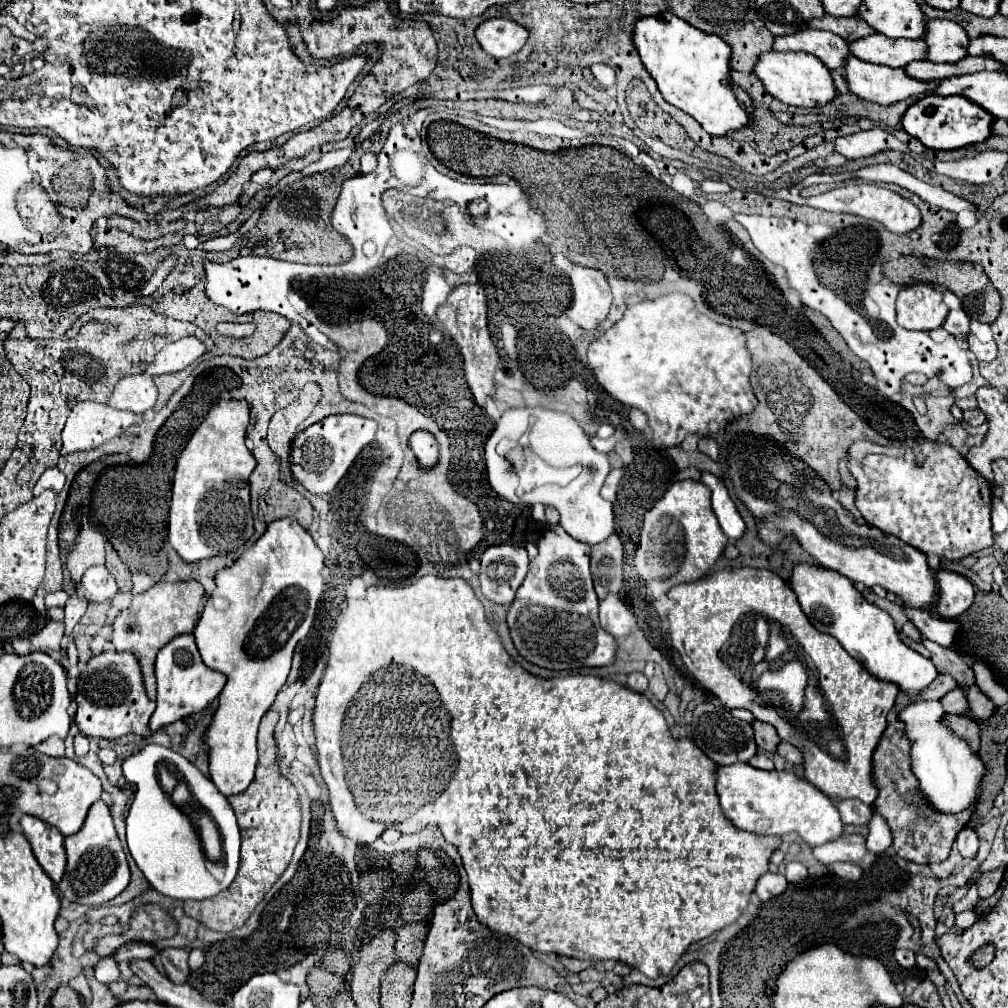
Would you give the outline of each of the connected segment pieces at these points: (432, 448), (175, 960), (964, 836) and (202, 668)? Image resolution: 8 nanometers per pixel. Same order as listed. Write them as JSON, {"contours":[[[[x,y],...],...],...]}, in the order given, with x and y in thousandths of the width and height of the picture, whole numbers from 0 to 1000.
{"contours":[[[[412,429],[406,435],[406,442],[412,448],[416,460],[420,460],[420,464],[428,464],[434,460],[434,437],[426,429]]],[[[162,940],[158,946],[160,946],[160,956],[166,964],[166,970],[172,976],[184,976],[188,970],[188,958],[186,958],[188,944],[182,940]]],[[[963,821],[953,823],[953,827],[949,829],[949,841],[955,851],[965,851],[971,841],[971,831],[969,831],[967,823],[963,823]]],[[[191,629],[174,631],[168,639],[164,639],[158,645],[154,657],[154,671],[156,671],[156,704],[148,716],[150,726],[156,726],[160,720],[166,720],[193,706],[199,706],[219,688],[223,681],[223,671],[219,667],[211,667],[201,659]]]]}

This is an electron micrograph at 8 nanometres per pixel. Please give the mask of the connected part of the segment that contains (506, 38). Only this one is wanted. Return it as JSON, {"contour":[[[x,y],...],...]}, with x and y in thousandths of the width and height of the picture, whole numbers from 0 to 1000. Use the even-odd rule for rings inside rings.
{"contour":[[[487,18],[473,28],[471,36],[483,54],[491,58],[503,58],[519,48],[525,38],[525,32],[521,30],[521,26],[509,20]]]}

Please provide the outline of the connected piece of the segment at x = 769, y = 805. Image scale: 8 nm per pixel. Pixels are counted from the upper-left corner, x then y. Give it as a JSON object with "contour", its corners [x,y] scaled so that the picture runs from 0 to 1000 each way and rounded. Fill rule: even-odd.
{"contour":[[[729,756],[723,760],[711,760],[709,776],[715,804],[733,823],[755,829],[777,829],[783,827],[783,823],[789,823],[805,841],[836,829],[836,815],[828,798],[787,766],[759,766],[739,756]]]}

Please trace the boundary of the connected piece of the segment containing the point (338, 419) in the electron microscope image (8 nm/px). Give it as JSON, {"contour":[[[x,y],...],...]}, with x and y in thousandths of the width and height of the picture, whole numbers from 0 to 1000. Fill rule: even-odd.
{"contour":[[[332,411],[316,417],[314,421],[303,425],[299,431],[291,435],[289,440],[289,468],[291,472],[307,486],[309,490],[324,490],[328,488],[336,476],[342,472],[354,450],[372,435],[374,421],[372,417],[350,413],[350,411]],[[297,450],[297,452],[295,452]],[[299,450],[303,450],[299,454]]]}

